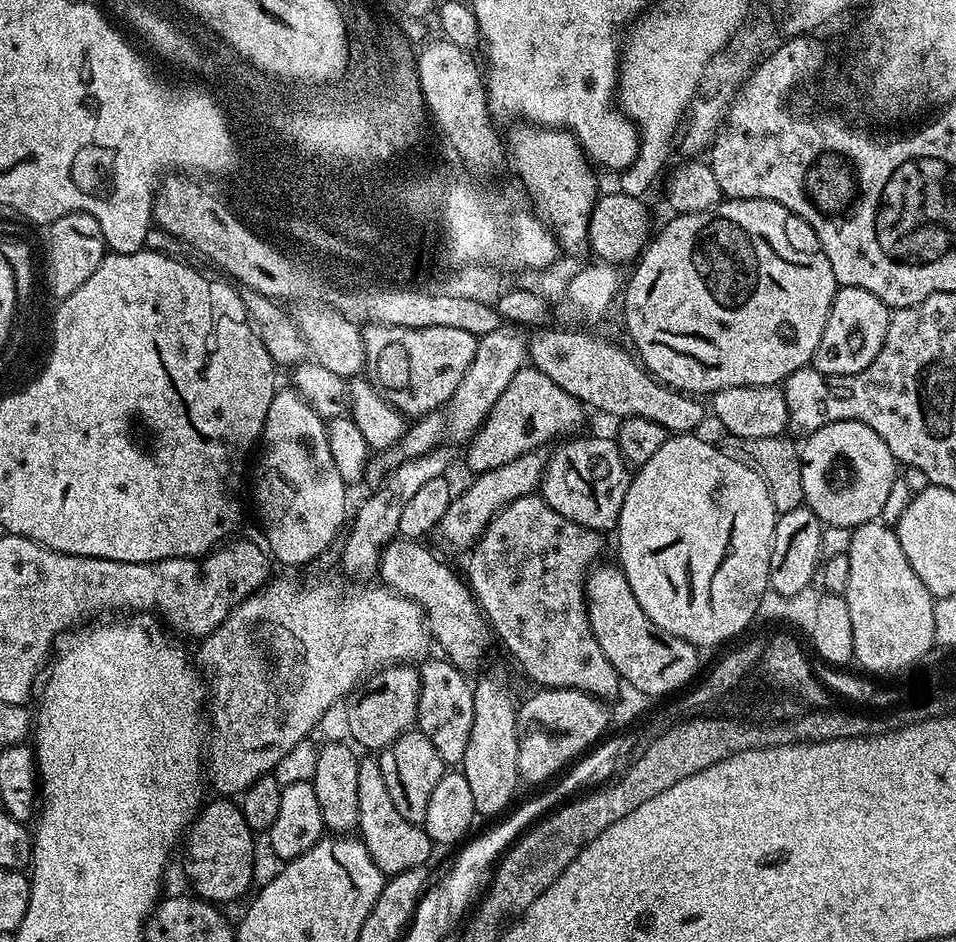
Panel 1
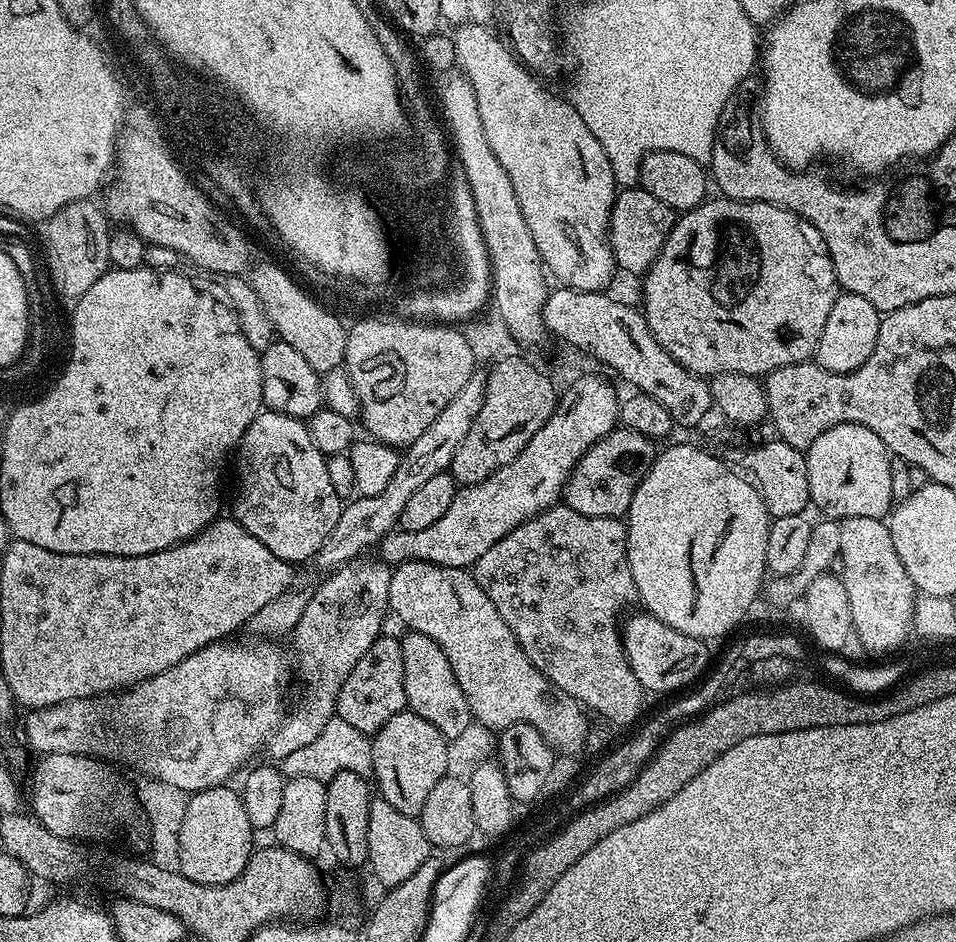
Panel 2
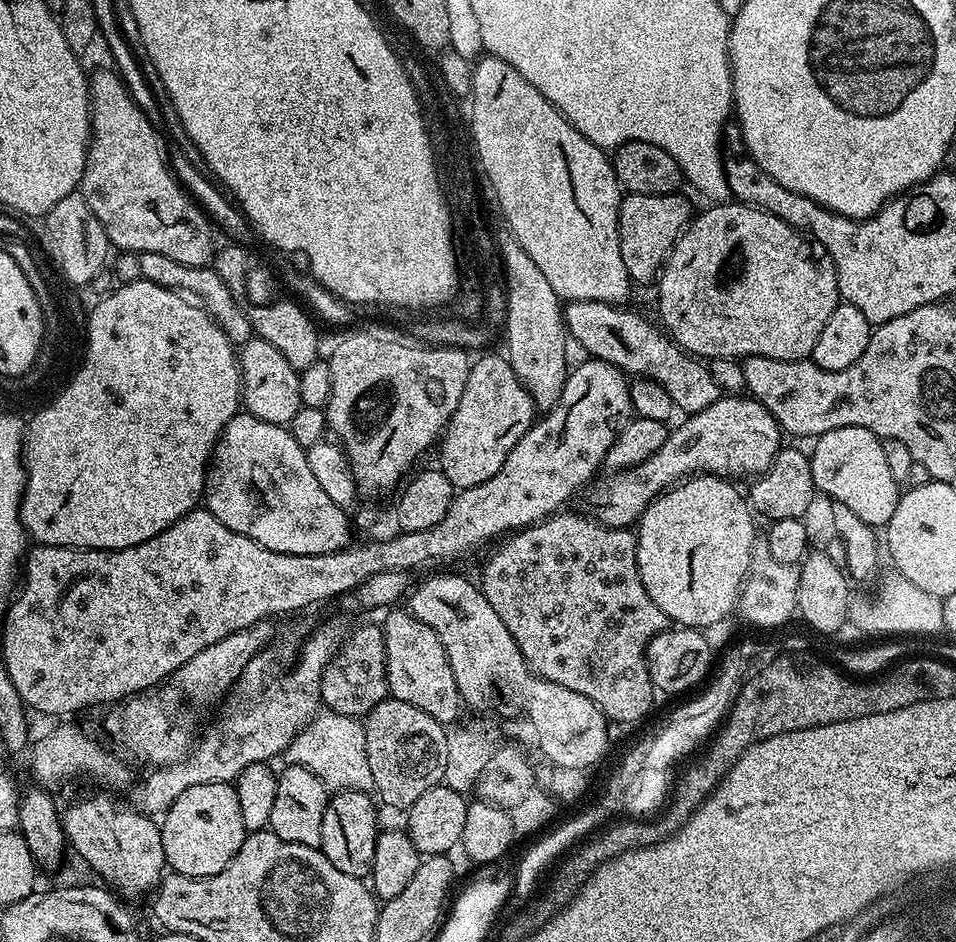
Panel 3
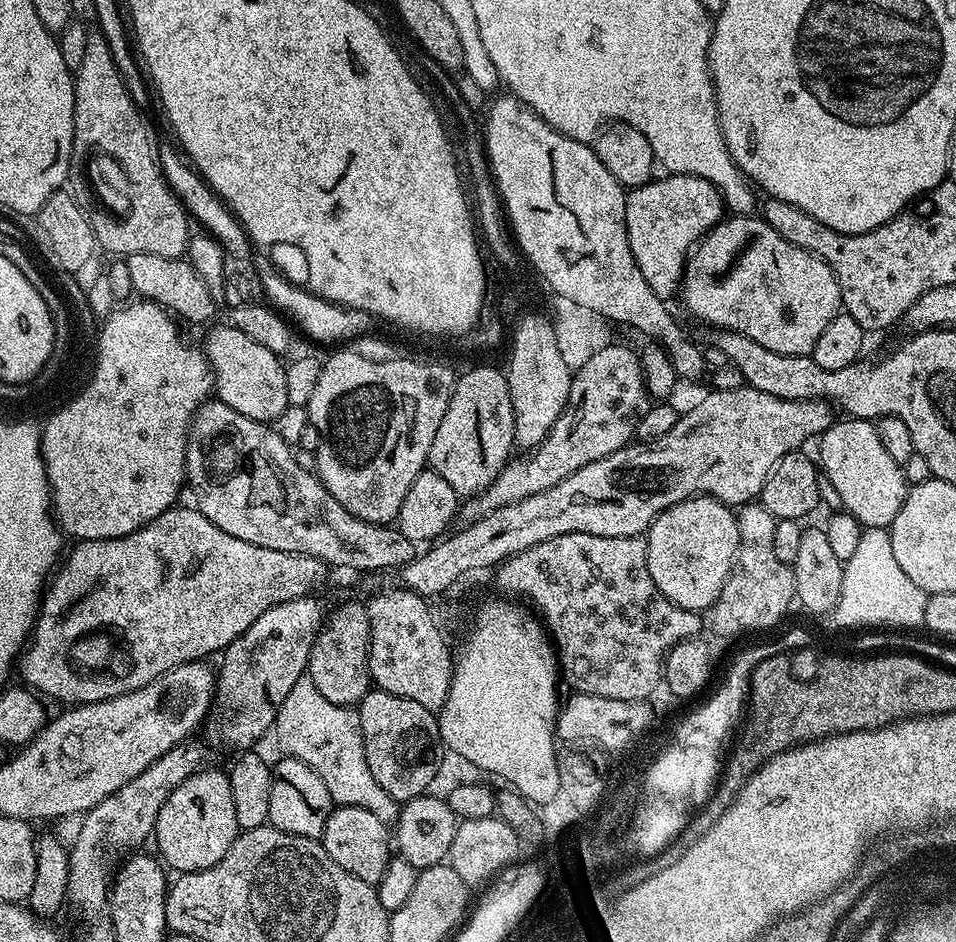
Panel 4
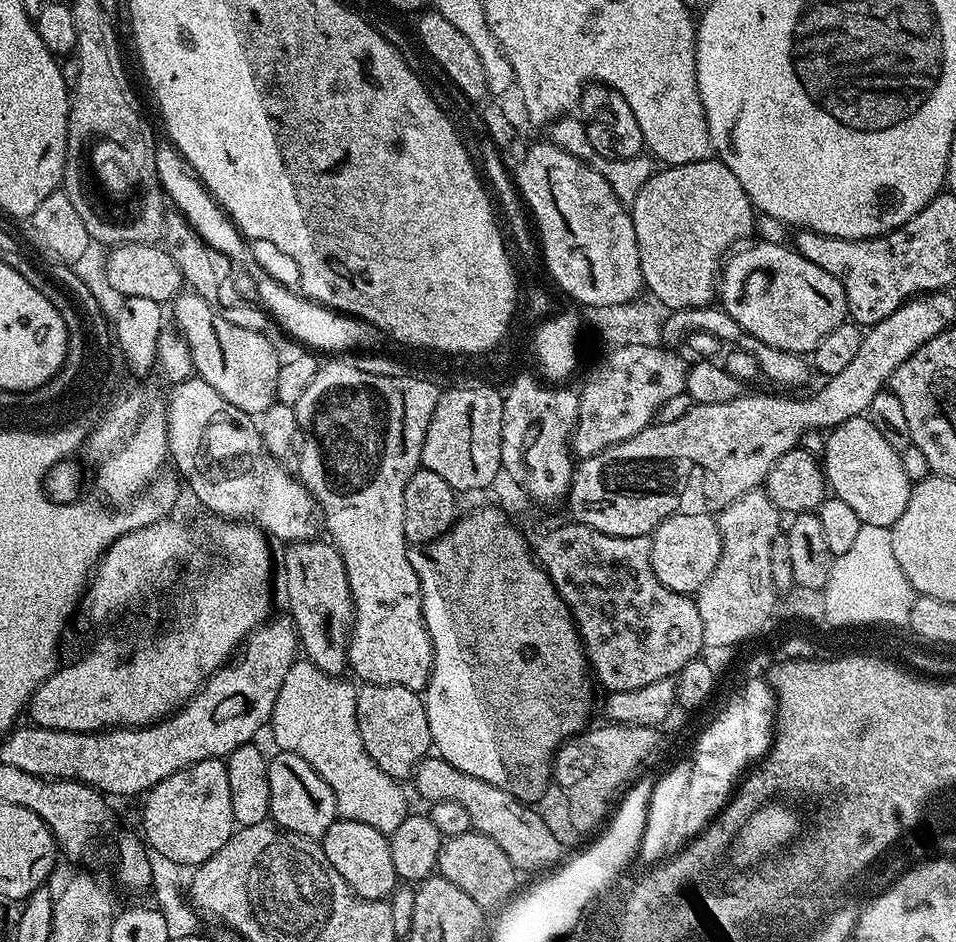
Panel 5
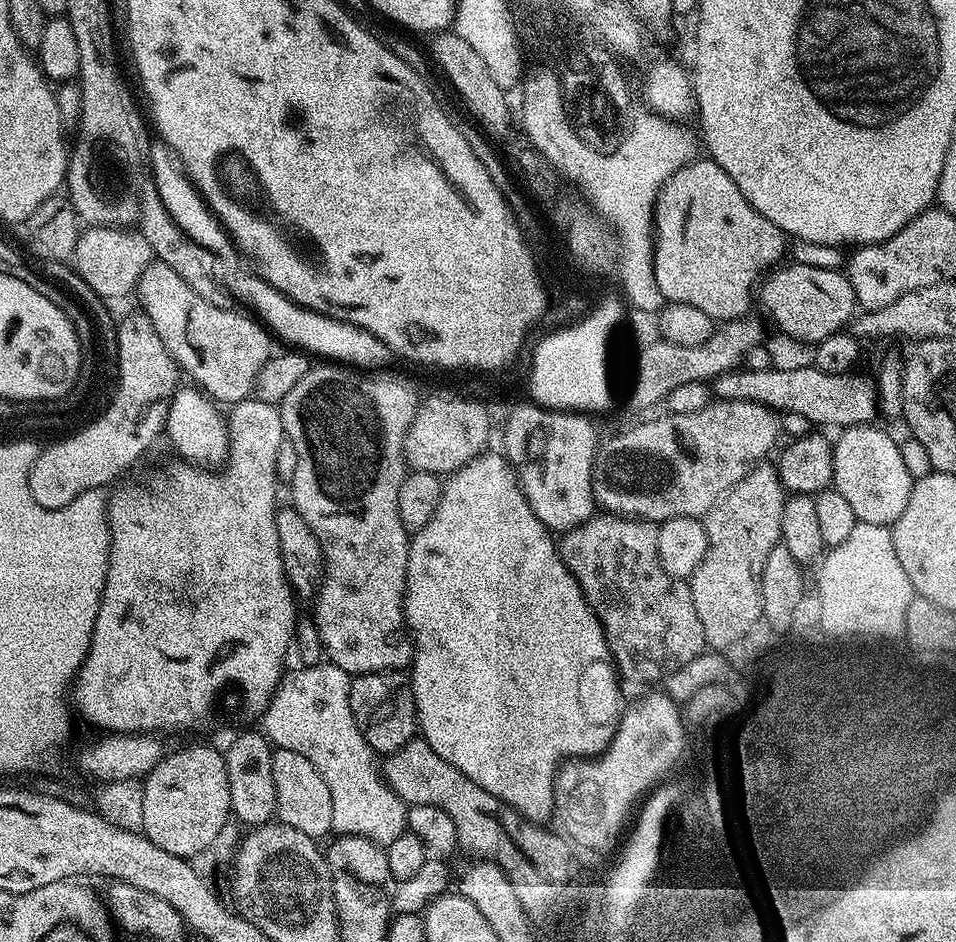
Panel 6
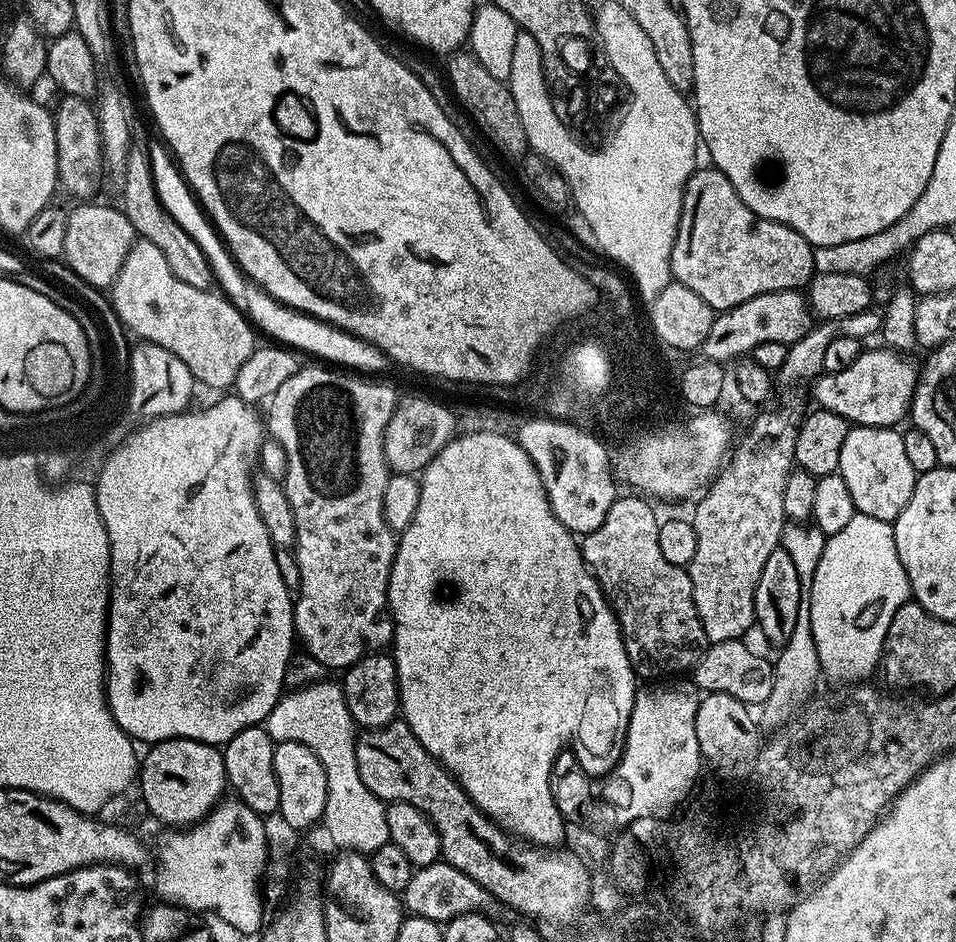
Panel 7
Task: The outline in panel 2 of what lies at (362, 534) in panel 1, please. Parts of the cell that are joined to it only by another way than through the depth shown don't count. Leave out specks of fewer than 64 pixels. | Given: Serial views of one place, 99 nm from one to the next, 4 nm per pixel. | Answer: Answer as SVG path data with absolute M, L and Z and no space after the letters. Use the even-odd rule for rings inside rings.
M357 558L349 561L347 564L341 565L337 570L331 574L323 577L321 584L315 585L312 597L309 600L309 605L306 606L306 610L302 613L302 618L298 619L298 624L295 629L290 633L290 640L296 643L296 660L294 656L294 668L300 671L300 676L304 679L304 684L308 689L304 692L304 701L297 706L296 709L291 709L290 715L281 723L280 727L272 733L272 739L270 741L270 749L272 748L271 759L279 762L286 759L290 754L294 754L294 750L302 750L302 746L307 746L309 742L314 742L314 738L318 738L318 734L322 734L322 730L326 727L326 722L330 722L336 716L336 699L338 698L338 690L342 690L342 682L346 678L346 674L350 674L350 670L354 670L354 666L358 662L358 658L362 658L362 654L366 654L366 650L370 650L370 646L375 640L382 635L382 629L380 628L384 624L384 612L389 611L388 606L388 587L390 586L390 578L392 577L392 568L385 564L383 560L379 558L373 558L373 560L364 560L366 558Z

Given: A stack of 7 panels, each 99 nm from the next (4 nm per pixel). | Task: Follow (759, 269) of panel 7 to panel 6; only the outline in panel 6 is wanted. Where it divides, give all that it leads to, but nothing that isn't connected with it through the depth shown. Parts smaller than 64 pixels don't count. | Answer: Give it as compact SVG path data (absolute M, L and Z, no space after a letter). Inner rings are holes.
M711 158L693 159L682 166L656 193L654 213L654 278L665 301L695 306L714 322L738 320L749 315L748 307L754 304L754 289L762 274L777 267L786 256L784 231L774 222L762 218L750 202L734 186L734 178L722 170Z

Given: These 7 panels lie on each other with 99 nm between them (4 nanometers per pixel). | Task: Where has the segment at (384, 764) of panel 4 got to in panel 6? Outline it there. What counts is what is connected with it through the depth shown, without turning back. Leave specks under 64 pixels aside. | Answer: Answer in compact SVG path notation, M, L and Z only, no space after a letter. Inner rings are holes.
M403 671L367 672L352 676L351 681L348 695L350 714L354 714L354 722L358 730L362 730L362 738L366 738L373 753L395 752L414 739L418 732L414 694L409 677Z

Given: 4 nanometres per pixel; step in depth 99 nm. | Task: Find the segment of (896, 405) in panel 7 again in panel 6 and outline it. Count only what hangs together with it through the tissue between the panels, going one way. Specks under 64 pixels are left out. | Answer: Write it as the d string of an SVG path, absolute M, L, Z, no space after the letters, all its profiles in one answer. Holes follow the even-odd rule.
M747 366L723 372L711 381L710 387L722 400L749 400L771 408L777 414L789 412L812 424L840 424L841 429L864 426L877 419L876 385L871 379L857 374L822 374L815 366L750 370Z

